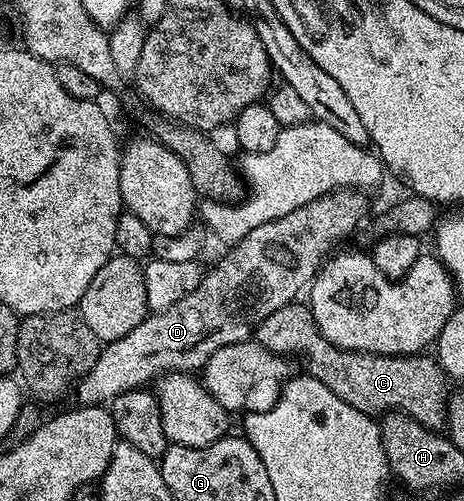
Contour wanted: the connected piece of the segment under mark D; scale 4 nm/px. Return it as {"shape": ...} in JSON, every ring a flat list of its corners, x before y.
{"shape":[[339,188,314,198,282,218,275,218,250,230,250,234,225,251,228,253,209,272,207,269,201,275,198,286,190,290,186,298,178,298,174,306,147,315,125,337,105,343,92,369,75,385,74,393,80,399,77,401,84,406,107,405,118,394,147,385,147,380,153,381,171,371,191,373,203,369,214,350,249,339,266,314,274,314,274,310,282,310,282,306,293,303,299,297,296,295,311,285,332,244,344,239,359,226,360,219,368,212,368,200,364,196,367,195,355,188]]}

